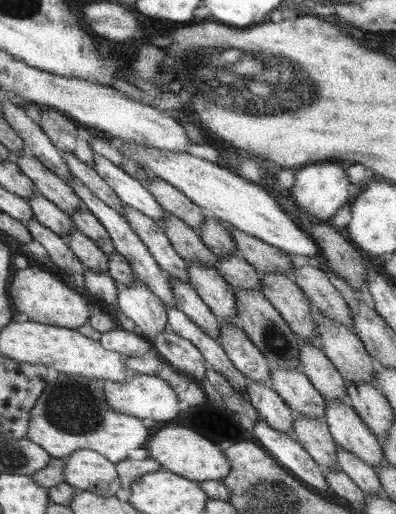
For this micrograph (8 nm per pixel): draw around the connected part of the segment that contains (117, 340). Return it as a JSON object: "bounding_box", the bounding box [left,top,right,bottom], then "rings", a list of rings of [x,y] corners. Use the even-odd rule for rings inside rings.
{"bounding_box":[100,327,152,358],"rings":[[[122,327],[101,334],[100,338],[103,349],[115,351],[127,358],[141,358],[150,349],[152,342],[137,335],[135,332],[123,330]]]}

